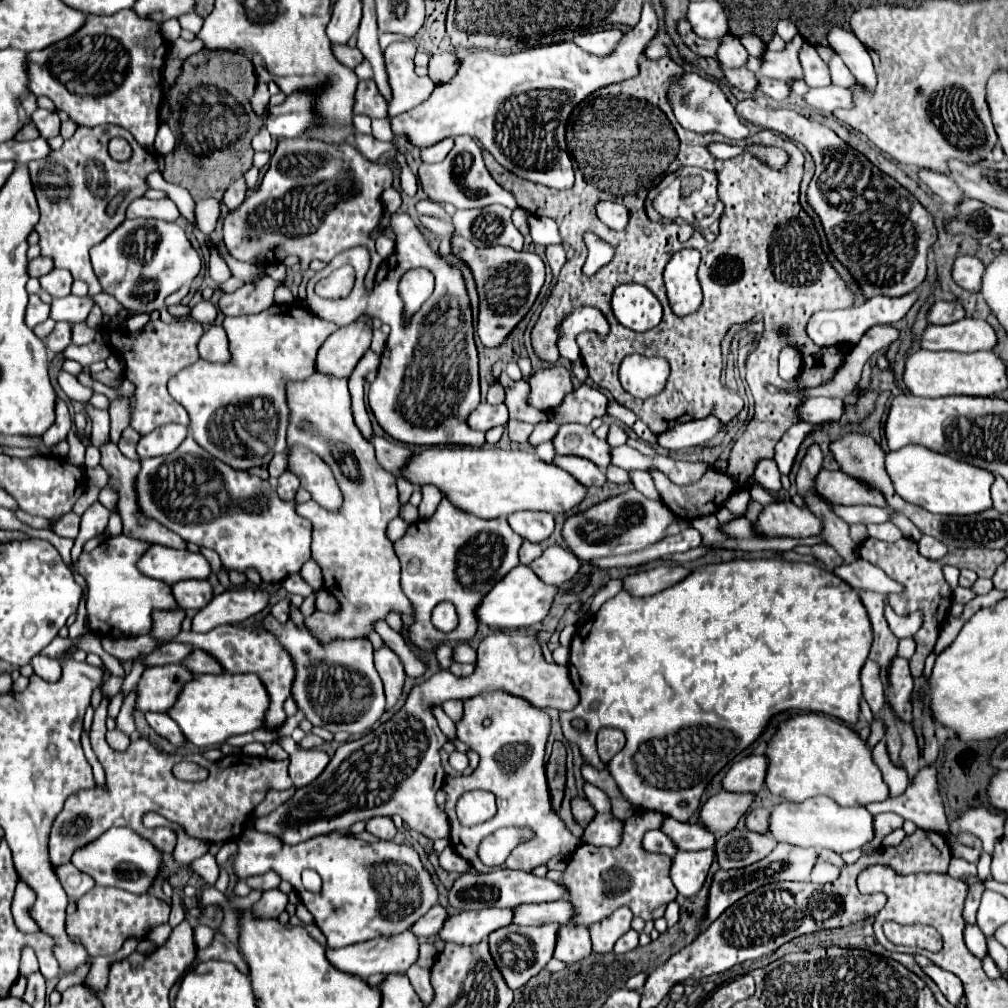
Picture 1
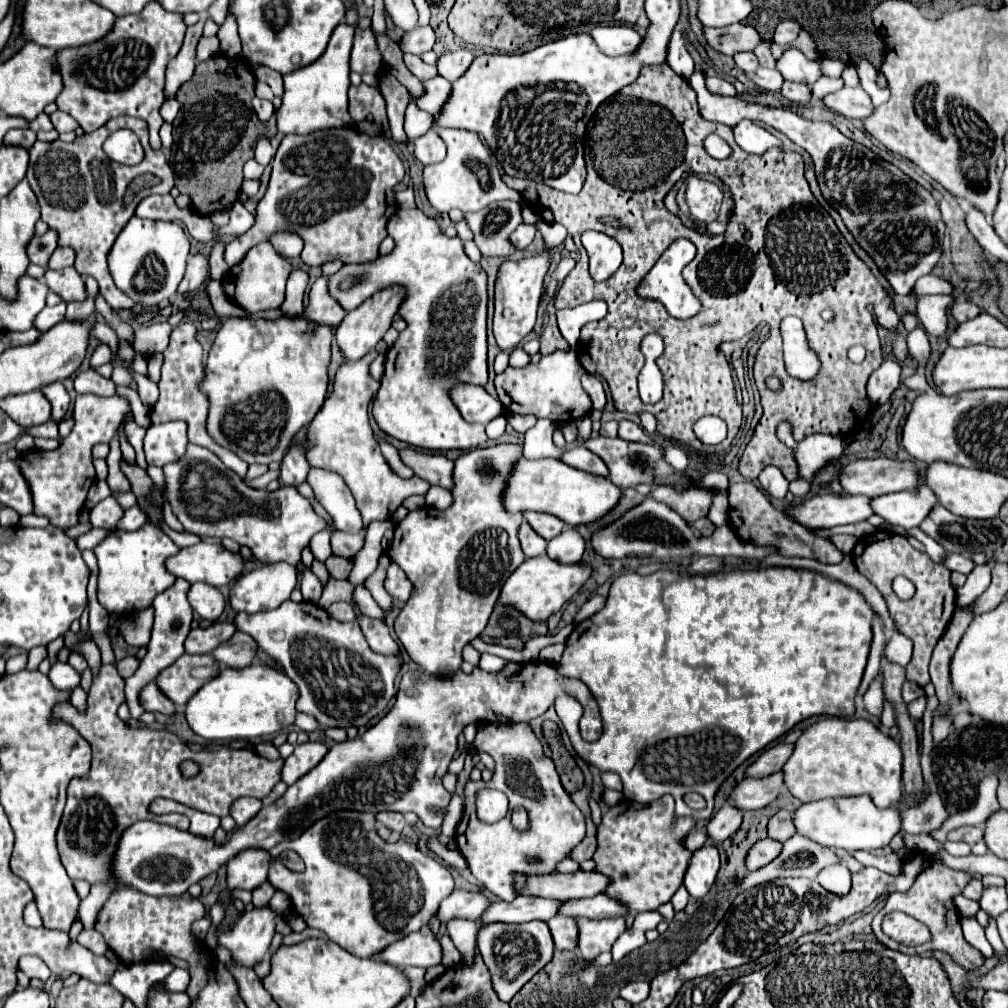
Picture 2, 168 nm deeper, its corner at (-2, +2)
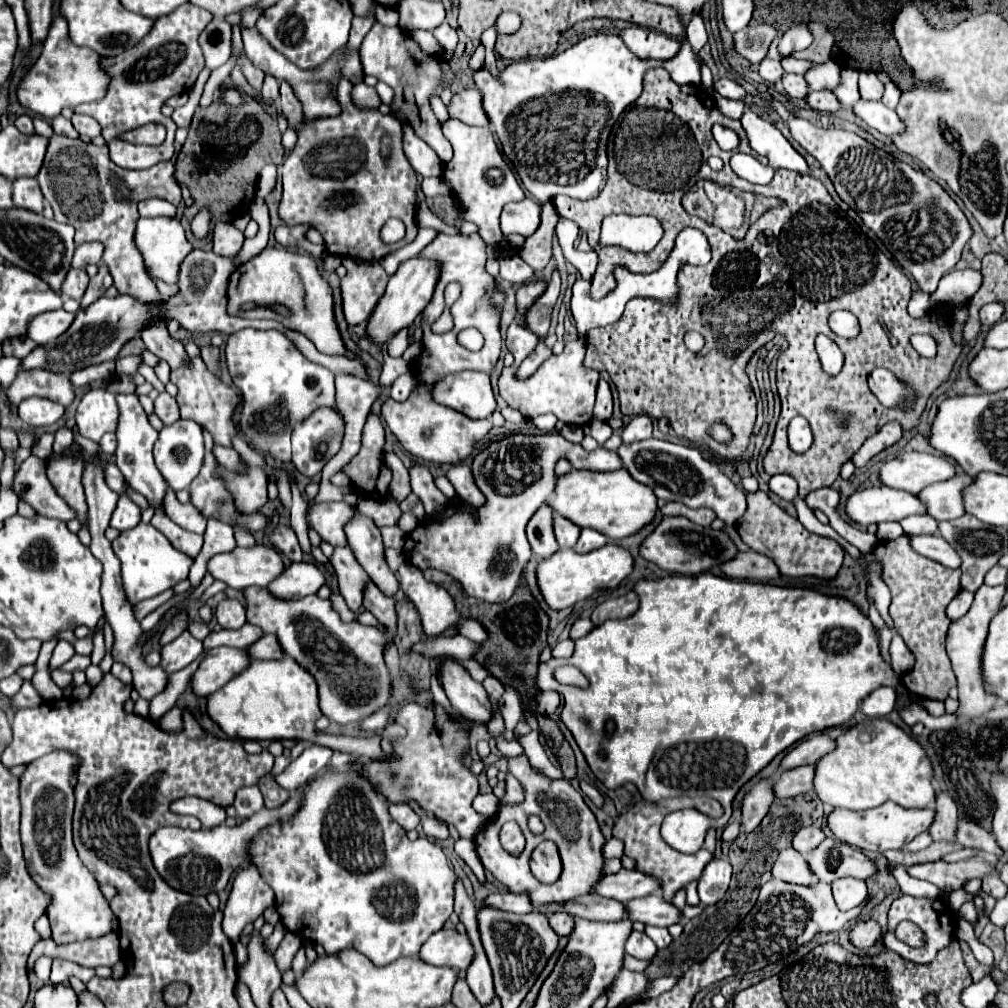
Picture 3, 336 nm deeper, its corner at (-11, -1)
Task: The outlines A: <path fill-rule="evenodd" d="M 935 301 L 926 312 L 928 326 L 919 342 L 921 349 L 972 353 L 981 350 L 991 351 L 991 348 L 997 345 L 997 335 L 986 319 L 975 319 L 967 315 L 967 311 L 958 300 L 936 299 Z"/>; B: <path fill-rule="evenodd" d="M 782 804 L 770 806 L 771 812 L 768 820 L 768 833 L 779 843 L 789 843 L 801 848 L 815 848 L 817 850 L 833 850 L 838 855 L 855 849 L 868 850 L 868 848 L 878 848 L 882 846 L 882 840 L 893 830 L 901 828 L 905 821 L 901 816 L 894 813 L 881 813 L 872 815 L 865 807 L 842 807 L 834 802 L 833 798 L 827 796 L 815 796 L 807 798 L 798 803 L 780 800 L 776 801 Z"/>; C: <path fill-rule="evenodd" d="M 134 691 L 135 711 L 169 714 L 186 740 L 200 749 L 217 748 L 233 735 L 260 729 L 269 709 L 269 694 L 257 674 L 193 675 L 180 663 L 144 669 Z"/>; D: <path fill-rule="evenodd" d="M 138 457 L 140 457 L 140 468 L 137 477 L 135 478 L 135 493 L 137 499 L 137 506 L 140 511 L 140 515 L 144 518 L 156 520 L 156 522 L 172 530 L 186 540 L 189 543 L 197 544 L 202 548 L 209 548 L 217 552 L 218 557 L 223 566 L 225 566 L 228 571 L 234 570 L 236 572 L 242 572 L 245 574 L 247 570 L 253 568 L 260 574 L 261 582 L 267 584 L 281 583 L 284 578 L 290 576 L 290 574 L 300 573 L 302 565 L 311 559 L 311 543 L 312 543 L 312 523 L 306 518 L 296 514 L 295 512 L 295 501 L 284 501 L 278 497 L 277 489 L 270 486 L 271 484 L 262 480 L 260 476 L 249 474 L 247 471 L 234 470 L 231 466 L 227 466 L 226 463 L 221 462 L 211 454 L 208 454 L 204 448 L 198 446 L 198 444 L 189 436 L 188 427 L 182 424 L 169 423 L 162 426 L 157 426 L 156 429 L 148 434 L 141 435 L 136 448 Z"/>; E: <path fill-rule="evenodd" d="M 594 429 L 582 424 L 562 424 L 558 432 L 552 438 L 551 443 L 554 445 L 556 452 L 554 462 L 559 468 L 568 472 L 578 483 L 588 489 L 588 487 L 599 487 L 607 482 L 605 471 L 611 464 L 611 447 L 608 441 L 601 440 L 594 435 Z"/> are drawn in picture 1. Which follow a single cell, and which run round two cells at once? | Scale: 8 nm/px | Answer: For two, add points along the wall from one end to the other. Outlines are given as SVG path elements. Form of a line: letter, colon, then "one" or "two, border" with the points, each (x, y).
A: two, border (966, 314), (964, 317), (950, 323), (928, 325)
B: two, border (873, 815), (872, 839), (863, 848)
C: two, border (193, 675), (179, 690), (176, 699), (167, 712)
D: two, border (188, 434), (173, 451), (141, 459)
E: two, border (556, 455), (579, 455), (593, 461), (604, 471)

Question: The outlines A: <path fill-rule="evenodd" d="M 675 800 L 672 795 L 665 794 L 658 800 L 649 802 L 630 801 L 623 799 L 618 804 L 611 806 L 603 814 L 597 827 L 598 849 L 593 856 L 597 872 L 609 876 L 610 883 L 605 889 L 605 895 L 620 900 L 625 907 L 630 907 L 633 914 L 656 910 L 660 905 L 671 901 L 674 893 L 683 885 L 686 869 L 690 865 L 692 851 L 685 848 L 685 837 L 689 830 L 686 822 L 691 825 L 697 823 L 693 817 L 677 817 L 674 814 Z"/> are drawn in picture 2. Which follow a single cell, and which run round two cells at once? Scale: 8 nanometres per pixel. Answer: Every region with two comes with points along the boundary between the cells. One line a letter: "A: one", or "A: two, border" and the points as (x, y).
A: one

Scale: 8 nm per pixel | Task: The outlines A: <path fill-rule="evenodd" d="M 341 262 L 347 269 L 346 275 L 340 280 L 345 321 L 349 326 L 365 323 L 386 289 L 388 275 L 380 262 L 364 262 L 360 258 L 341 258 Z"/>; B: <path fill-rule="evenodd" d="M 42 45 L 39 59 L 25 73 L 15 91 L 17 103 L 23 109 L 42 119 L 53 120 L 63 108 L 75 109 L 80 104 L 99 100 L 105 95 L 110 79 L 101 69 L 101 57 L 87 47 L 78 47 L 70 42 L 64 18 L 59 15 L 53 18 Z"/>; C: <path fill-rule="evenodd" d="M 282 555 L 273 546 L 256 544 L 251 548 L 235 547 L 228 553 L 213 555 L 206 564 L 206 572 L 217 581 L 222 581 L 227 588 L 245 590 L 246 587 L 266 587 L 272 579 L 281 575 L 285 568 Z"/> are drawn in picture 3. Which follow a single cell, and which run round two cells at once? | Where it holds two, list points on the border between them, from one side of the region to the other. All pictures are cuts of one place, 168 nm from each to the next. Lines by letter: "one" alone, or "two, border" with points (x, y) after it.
A: one
B: one
C: one

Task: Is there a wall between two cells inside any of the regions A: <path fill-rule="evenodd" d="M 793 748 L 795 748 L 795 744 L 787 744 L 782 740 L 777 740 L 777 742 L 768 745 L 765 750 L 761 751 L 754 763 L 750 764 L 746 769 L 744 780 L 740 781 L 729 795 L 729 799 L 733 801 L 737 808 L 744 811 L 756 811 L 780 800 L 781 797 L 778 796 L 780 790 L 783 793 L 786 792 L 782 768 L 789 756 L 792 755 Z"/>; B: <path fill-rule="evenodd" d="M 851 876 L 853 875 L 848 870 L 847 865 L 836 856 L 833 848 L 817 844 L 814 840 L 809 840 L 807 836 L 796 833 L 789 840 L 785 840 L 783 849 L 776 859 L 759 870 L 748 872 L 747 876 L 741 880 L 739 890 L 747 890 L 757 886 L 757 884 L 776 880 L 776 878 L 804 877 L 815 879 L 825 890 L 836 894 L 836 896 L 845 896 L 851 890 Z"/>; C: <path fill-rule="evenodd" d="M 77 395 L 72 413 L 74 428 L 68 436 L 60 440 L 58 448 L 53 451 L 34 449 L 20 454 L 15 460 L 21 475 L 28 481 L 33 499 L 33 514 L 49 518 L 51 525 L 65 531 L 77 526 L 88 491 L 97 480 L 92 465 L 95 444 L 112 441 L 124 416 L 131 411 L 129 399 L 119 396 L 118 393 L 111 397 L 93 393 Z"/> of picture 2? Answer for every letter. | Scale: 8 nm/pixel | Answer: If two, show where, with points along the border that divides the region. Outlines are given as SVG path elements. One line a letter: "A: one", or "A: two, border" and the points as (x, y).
A: two, border (781, 771), (774, 771), (770, 775), (763, 777), (746, 777)
B: two, border (841, 862), (827, 865), (817, 874), (815, 879)
C: one

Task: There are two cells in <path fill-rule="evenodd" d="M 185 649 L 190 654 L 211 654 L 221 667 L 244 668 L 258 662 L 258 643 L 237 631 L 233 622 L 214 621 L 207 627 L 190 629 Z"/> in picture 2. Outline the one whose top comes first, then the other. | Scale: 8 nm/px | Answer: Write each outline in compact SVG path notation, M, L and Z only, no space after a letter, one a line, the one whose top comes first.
M233 622L210 623L207 627L198 627L190 632L185 640L186 653L211 654L222 642L227 642L237 632Z
M235 632L227 642L222 642L211 655L221 667L244 668L257 663L259 646L252 636L244 632Z

